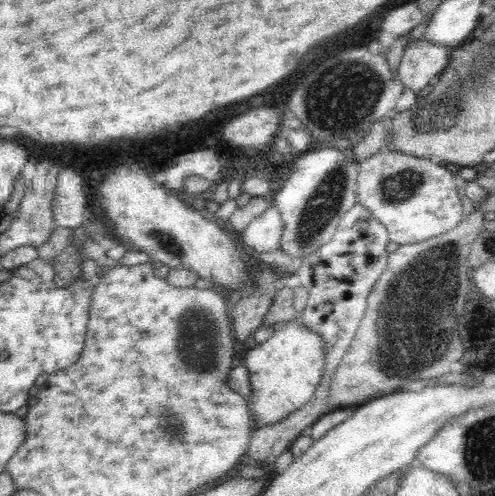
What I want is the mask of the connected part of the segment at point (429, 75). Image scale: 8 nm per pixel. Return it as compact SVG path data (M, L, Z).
M422 38L408 43L397 70L405 89L418 95L426 86L433 84L449 66L451 50Z

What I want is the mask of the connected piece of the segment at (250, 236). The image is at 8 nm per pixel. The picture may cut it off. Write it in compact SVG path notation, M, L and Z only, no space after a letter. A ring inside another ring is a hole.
M276 202L257 218L254 218L247 227L240 232L242 242L256 252L275 251L280 246L283 223Z

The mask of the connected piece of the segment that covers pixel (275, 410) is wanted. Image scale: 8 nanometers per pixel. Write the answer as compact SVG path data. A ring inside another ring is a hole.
M294 318L279 325L266 341L244 349L245 367L249 372L247 407L260 427L282 421L314 396L326 362L322 346L323 338Z

